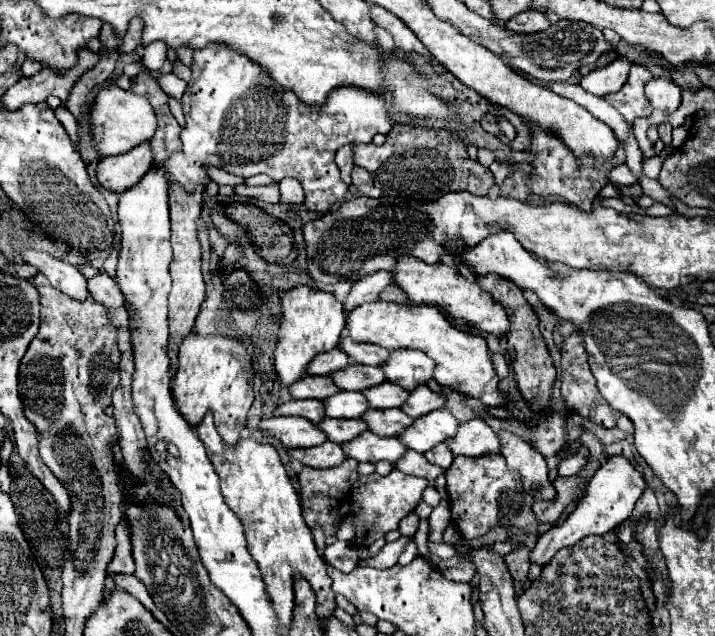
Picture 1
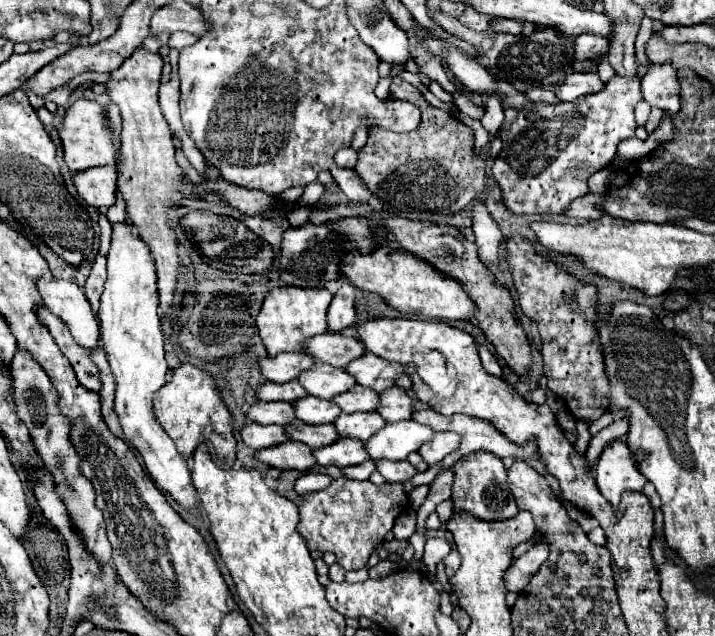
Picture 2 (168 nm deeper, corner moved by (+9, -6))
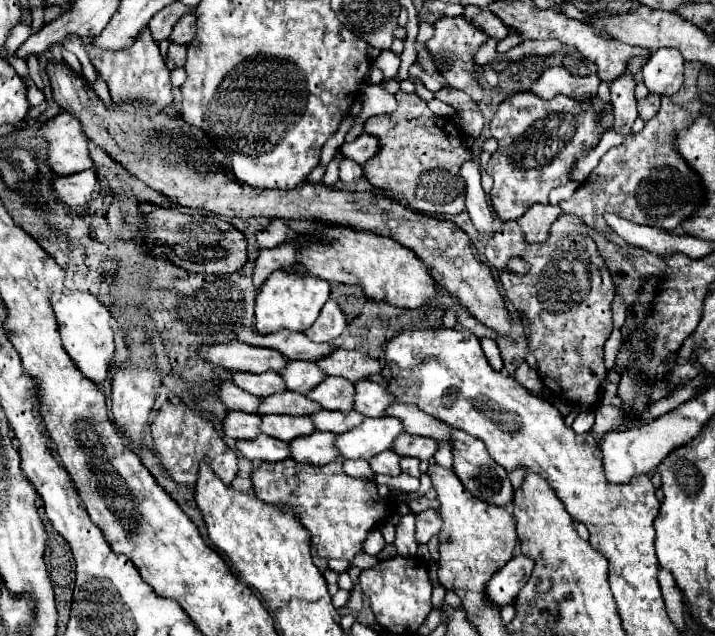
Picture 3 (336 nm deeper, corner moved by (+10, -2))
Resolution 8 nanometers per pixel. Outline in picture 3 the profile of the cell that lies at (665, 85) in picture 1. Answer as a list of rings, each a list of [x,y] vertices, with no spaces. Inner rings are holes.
[[[660,48],[654,52],[642,68],[644,84],[650,94],[672,96],[684,82],[684,60],[674,48]]]

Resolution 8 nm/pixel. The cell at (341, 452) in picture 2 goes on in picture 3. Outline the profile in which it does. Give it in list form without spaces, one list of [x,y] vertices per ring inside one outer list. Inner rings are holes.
[[[316,430],[310,436],[300,436],[298,440],[290,442],[290,448],[294,448],[292,458],[302,464],[322,466],[340,458],[340,450],[336,446],[336,434],[332,432]]]

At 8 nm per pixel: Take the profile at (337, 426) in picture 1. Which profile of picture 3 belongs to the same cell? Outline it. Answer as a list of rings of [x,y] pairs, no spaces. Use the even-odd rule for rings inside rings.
[[[262,416],[262,432],[278,440],[294,440],[300,436],[310,436],[314,432],[314,422],[310,416]]]

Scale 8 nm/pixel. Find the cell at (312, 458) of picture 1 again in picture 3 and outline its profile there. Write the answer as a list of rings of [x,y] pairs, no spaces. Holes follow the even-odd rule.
[[[258,436],[256,440],[242,440],[236,444],[236,448],[248,458],[248,460],[262,460],[262,462],[280,462],[284,458],[290,458],[290,444],[278,438],[270,436]]]

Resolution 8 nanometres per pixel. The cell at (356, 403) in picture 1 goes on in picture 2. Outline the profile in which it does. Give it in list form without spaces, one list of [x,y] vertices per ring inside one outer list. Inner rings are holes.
[[[305,396],[303,400],[295,400],[295,418],[303,420],[305,424],[327,424],[333,422],[341,408],[331,404],[331,400],[321,400],[315,396]]]

